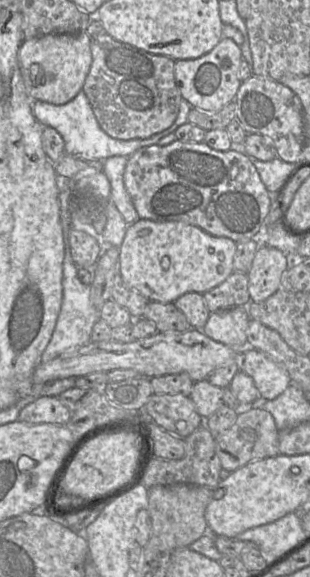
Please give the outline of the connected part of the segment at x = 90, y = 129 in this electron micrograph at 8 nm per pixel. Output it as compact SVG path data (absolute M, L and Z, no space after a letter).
M81 89L74 99L63 105L33 101L33 115L36 120L44 127L52 127L58 131L64 140L66 154L84 160L99 161L104 161L113 156L129 157L138 149L155 144L167 146L173 143L177 140L174 132L181 125L188 122L188 114L191 108L191 104L183 98L180 103L179 114L169 128L146 139L119 140L110 137L102 130L83 89Z

